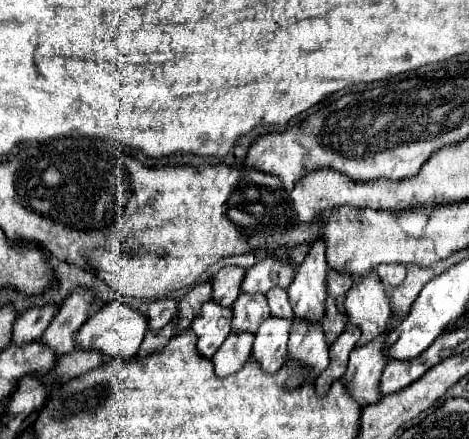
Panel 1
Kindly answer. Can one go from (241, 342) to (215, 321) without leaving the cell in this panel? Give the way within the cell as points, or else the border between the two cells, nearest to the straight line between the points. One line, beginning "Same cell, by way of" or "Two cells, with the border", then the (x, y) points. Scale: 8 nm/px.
Two cells, with the border (211, 358), (225, 342), (229, 333), (232, 332)

